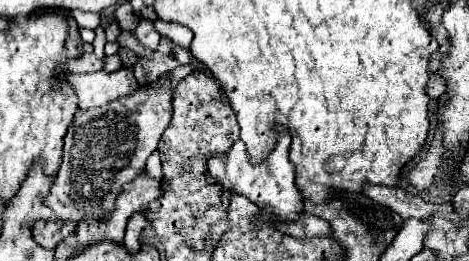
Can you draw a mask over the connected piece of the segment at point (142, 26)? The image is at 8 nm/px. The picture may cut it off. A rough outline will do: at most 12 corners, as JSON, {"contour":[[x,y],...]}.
{"contour":[[140,21],[134,37],[140,45],[156,51],[160,35],[154,31],[154,23]]}

